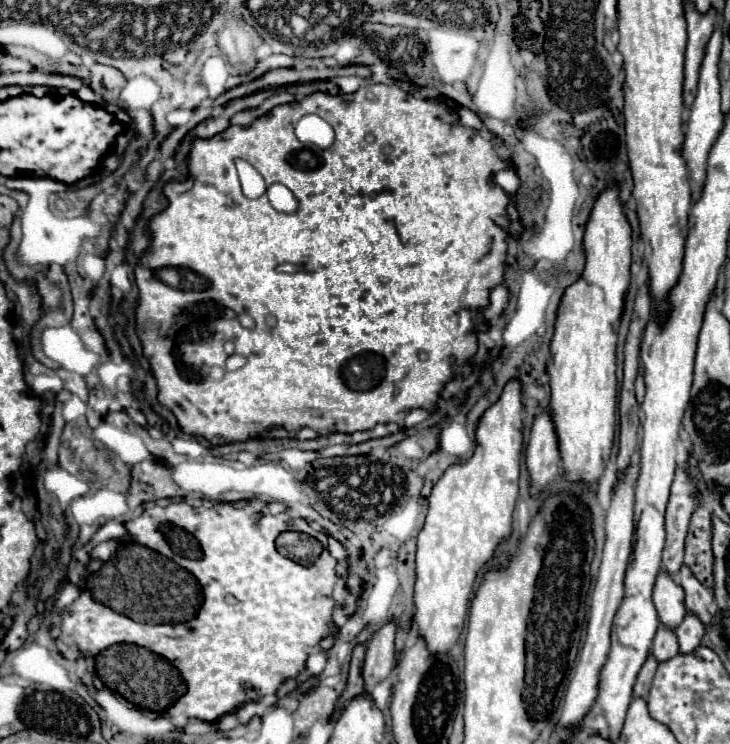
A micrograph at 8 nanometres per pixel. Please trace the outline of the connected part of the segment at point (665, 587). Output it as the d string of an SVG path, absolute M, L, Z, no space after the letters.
M666 572L658 574L652 598L654 598L654 606L658 610L660 624L666 626L666 628L670 628L670 630L678 628L678 624L686 616L686 608L682 604L684 592L682 592L682 588Z

